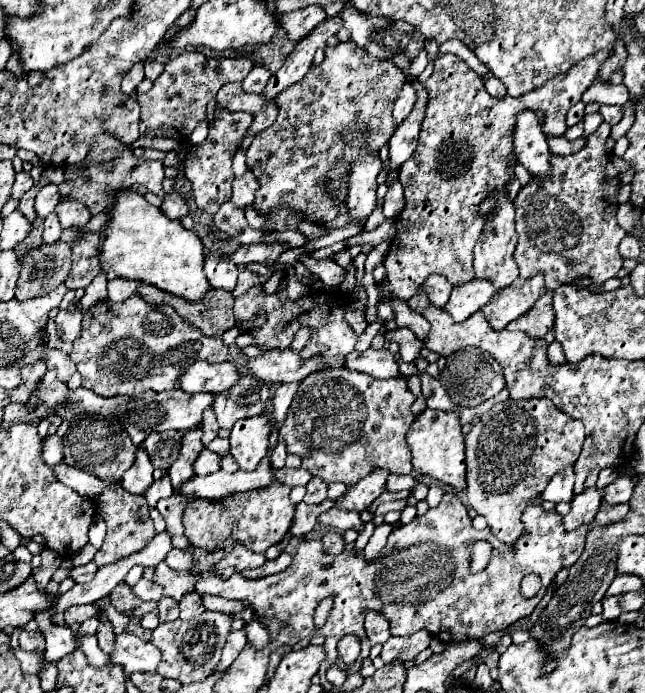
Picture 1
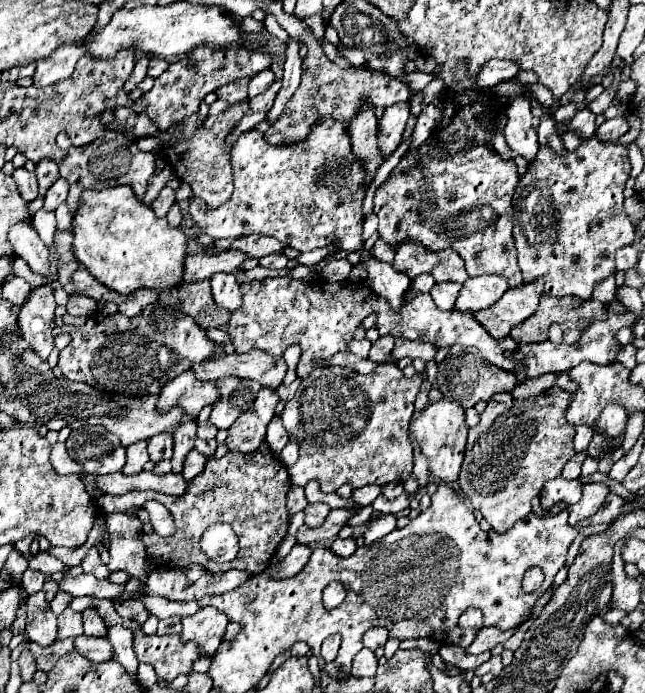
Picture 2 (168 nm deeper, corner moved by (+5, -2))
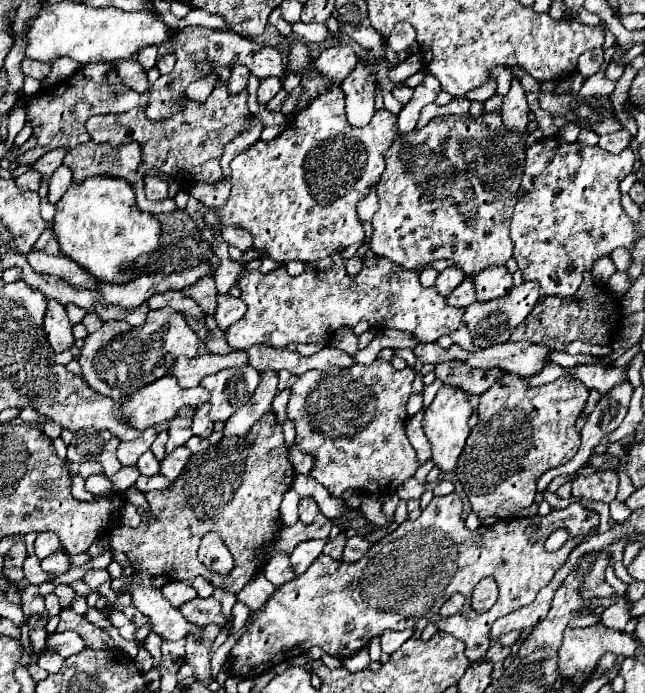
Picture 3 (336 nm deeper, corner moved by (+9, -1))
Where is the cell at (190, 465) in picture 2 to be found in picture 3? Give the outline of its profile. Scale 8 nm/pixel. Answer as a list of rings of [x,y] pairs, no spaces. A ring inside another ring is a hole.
[[[181,446],[175,452],[171,452],[169,456],[165,456],[165,460],[161,462],[161,472],[167,478],[171,478],[171,482],[173,482],[181,474],[181,470],[189,462],[189,458],[191,458],[191,450],[187,446]]]

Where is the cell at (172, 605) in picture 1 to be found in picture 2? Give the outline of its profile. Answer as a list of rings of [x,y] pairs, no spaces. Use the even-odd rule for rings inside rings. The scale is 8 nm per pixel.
[[[169,617],[169,619],[161,619],[159,621],[159,635],[181,635],[181,617]]]

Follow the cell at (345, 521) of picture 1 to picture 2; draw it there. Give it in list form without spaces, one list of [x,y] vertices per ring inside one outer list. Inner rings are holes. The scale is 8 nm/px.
[[[309,503],[305,507],[305,525],[309,527],[321,527],[325,517],[329,515],[329,505],[327,503]]]

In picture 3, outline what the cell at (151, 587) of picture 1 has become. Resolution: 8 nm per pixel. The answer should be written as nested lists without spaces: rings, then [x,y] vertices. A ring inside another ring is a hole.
[[[35,555],[29,556],[29,558],[25,560],[25,564],[23,564],[23,572],[25,572],[25,578],[27,578],[29,582],[37,584],[37,586],[53,578],[51,572],[43,572],[43,570],[41,570],[41,566],[39,566],[39,558]]]

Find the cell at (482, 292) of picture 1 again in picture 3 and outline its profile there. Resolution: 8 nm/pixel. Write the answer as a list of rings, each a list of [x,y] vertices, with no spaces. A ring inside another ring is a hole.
[[[493,266],[493,268],[487,268],[487,270],[479,272],[473,278],[473,284],[475,284],[477,302],[487,302],[487,300],[493,300],[493,298],[501,298],[503,294],[507,294],[513,288],[511,274],[507,272],[505,266]]]

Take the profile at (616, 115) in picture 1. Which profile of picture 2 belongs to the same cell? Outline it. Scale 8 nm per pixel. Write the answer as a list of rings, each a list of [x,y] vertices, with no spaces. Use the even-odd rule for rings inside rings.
[[[613,117],[613,119],[607,119],[601,127],[597,127],[597,137],[599,137],[599,141],[607,143],[607,141],[617,141],[627,131],[629,131],[627,119],[625,117]]]

